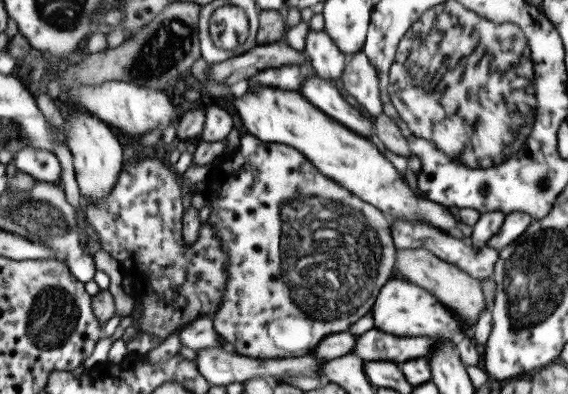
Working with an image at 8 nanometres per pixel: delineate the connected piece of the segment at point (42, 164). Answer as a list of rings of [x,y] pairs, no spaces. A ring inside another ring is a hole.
[[[30,145],[23,146],[18,161],[21,171],[37,180],[51,183],[60,180],[60,163],[52,151]]]

